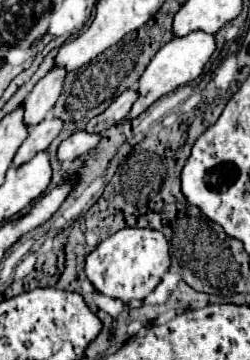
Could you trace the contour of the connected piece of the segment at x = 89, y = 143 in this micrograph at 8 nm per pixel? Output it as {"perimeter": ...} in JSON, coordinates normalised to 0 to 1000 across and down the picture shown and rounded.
{"perimeter":[[[316,364],[316,369],[292,369],[284,381],[268,381],[244,403],[236,403],[236,419],[228,419],[228,436],[236,447],[292,447],[308,442],[316,431],[380,414],[404,392],[404,375],[388,369],[348,369],[348,364]]]}

